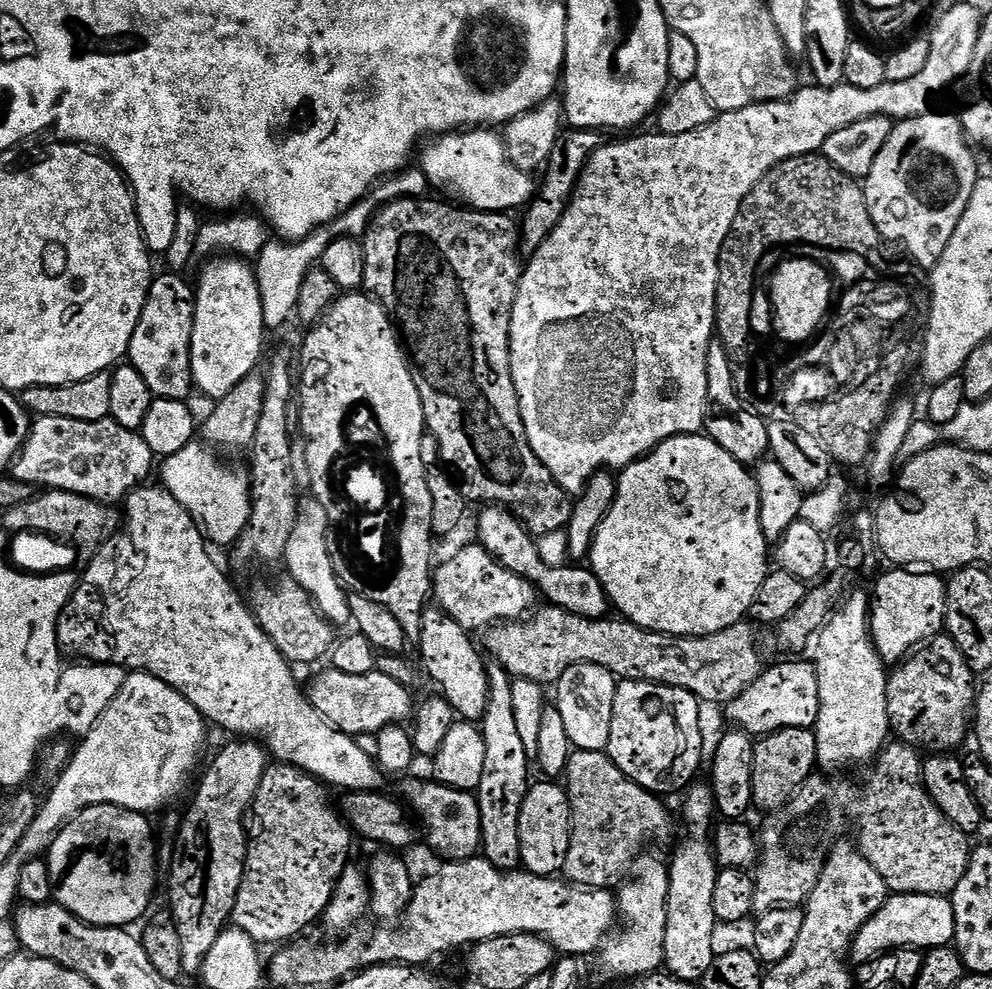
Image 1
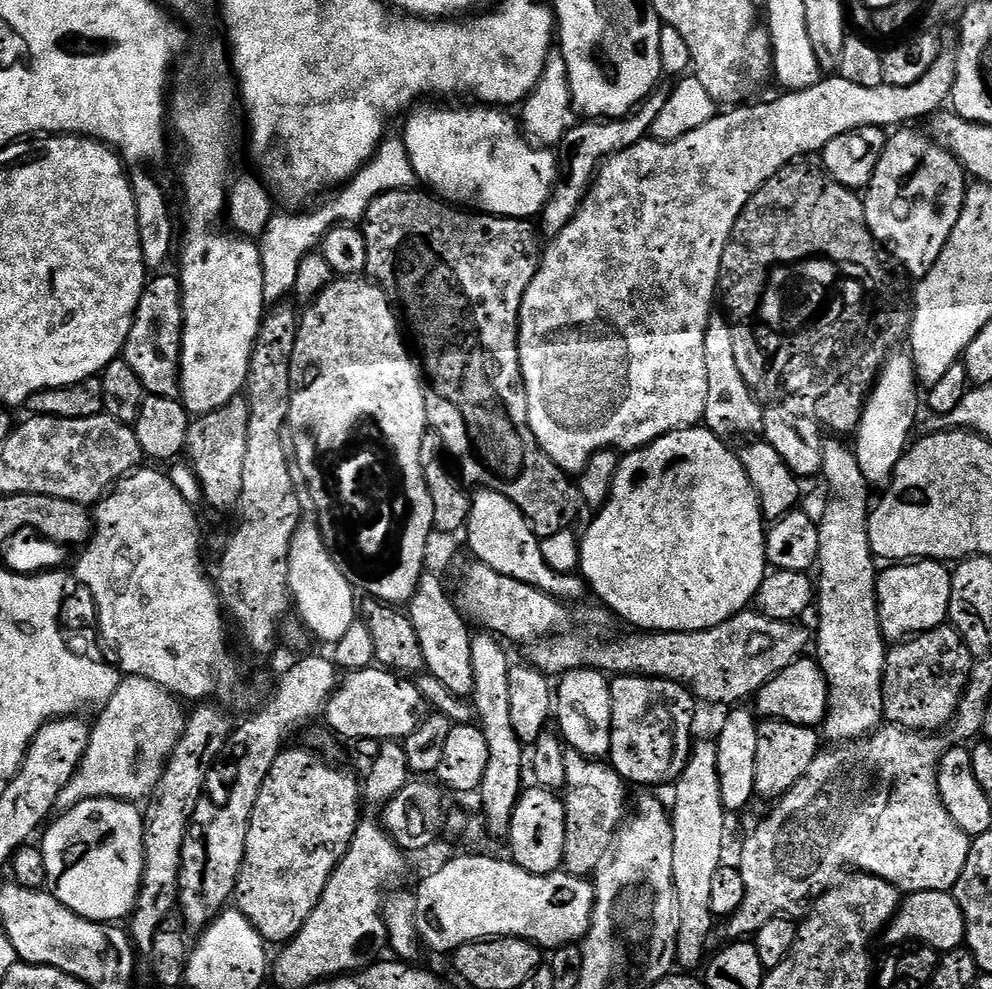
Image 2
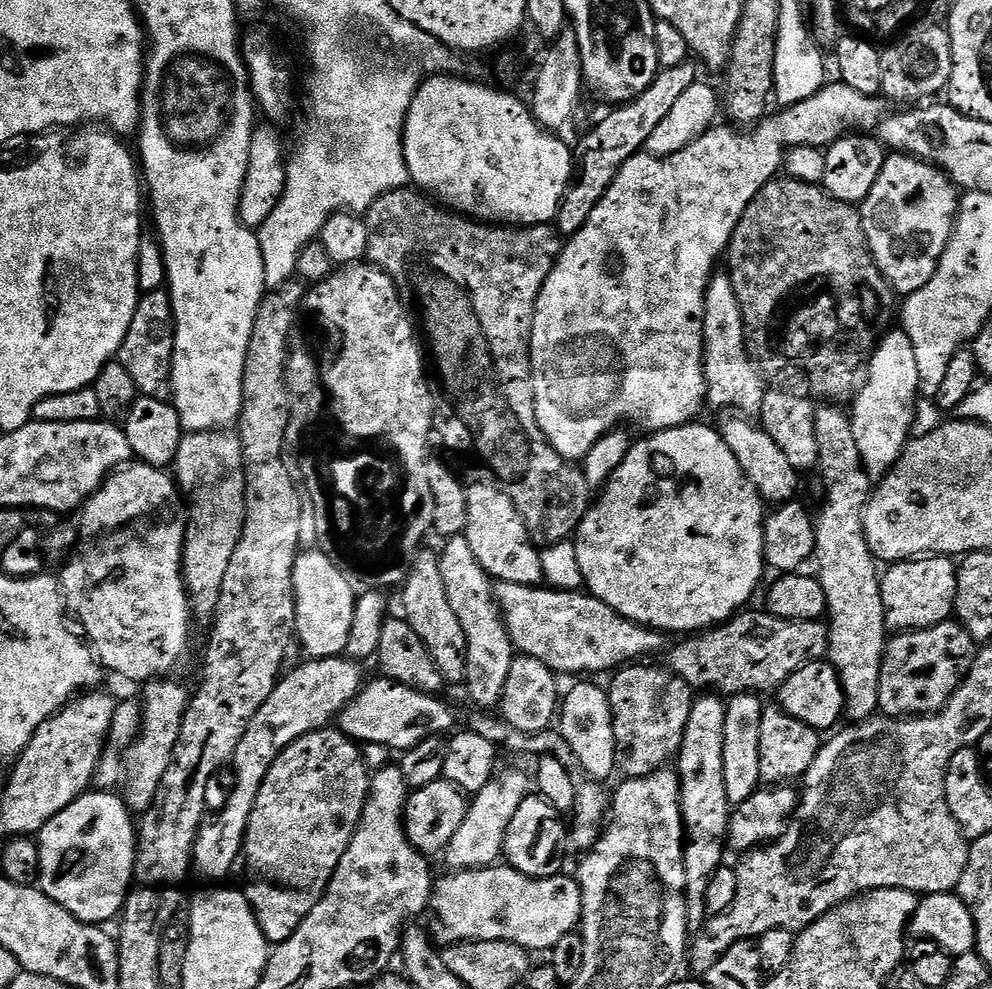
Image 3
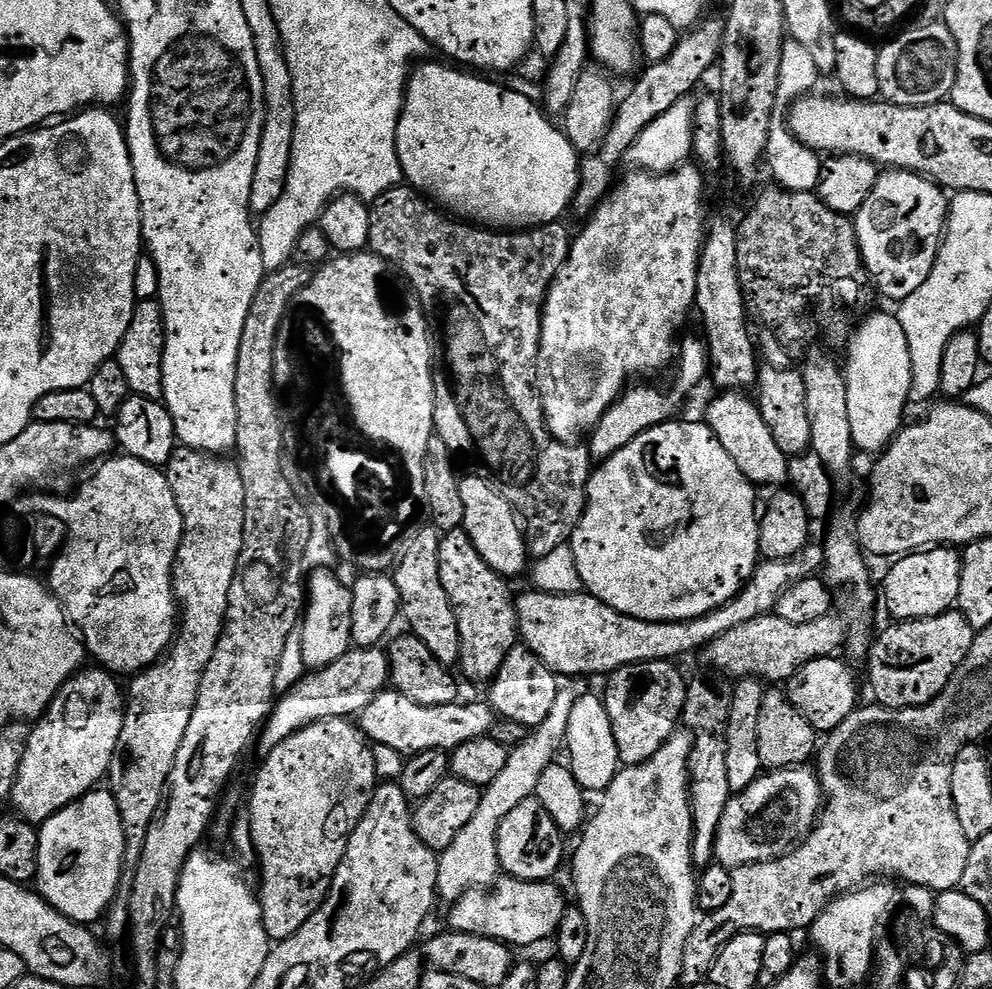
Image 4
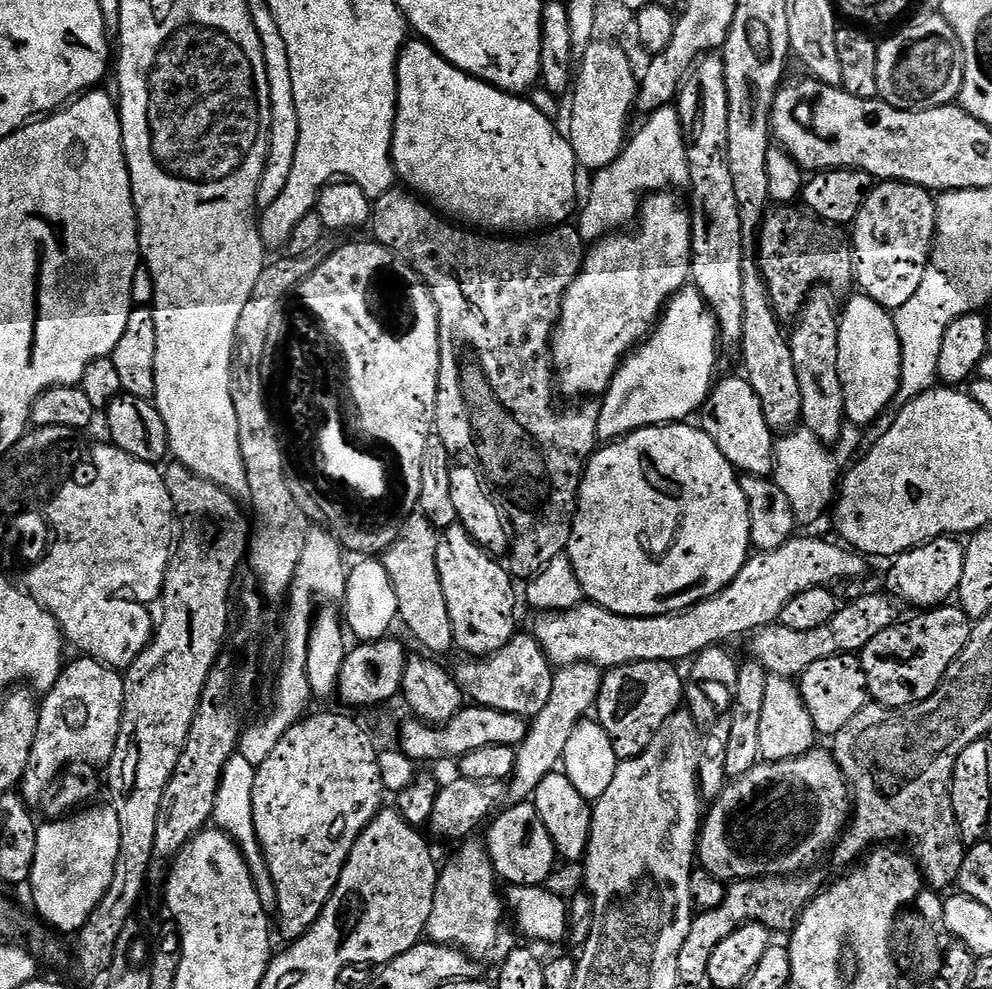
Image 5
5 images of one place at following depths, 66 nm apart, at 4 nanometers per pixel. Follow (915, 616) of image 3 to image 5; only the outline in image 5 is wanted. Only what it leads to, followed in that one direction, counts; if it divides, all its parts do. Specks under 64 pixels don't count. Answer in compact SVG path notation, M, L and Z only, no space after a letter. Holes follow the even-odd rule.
M942 536L938 540L932 540L929 544L919 544L909 552L895 557L892 573L888 576L887 591L897 601L906 600L914 604L918 610L931 610L957 595L962 582L964 570L965 545L959 539Z

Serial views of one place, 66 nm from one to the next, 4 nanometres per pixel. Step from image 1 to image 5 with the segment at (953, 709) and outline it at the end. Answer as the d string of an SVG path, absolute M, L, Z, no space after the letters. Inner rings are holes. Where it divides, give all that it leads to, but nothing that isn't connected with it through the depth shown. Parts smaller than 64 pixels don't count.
M937 606L913 620L891 624L859 653L869 697L884 708L909 708L930 698L972 637L974 621L959 606Z

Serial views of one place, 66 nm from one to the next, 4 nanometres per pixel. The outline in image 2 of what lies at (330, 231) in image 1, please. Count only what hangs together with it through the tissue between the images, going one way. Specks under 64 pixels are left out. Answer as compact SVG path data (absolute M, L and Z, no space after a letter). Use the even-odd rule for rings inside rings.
M388 138L377 148L376 155L337 191L341 192L333 200L328 200L325 204L318 205L313 212L300 212L297 216L292 212L284 212L281 216L280 213L273 215L271 222L266 226L263 236L259 237L258 240L260 261L262 262L262 290L264 291L265 301L269 305L275 306L285 298L292 296L294 278L298 275L298 265L302 262L302 258L306 258L306 254L310 254L319 249L320 243L324 241L326 234L331 228L359 225L363 221L366 210L370 210L374 198L378 198L387 192L412 190L417 187L417 184L416 171L410 162L403 139L396 138L396 140L391 140L391 138Z

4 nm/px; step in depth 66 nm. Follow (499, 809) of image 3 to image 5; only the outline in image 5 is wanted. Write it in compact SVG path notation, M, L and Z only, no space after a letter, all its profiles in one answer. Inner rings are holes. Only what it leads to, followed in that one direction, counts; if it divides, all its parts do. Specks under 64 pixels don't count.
M566 664L553 675L546 707L531 721L528 736L516 748L516 765L510 777L513 801L527 801L535 793L538 782L561 767L566 742L570 742L570 734L574 734L580 721L595 709L603 681L601 669L594 664ZM472 838L461 843L459 848L456 861L439 869L426 936L433 944L451 944L453 948L461 948L473 959L484 962L500 940L502 900L499 895L496 897L498 877L487 847L481 841L479 844L476 838Z

